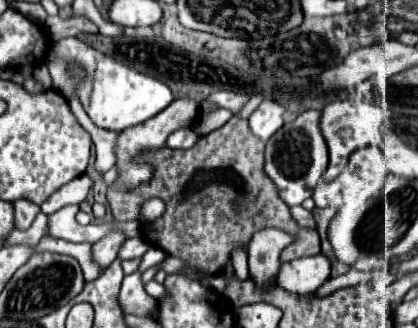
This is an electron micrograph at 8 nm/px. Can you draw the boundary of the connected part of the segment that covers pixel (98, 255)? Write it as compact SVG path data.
M111 232L109 236L105 236L99 242L95 242L93 244L93 262L101 270L105 270L117 258L117 252L119 252L123 240L125 240L125 236L121 232Z

